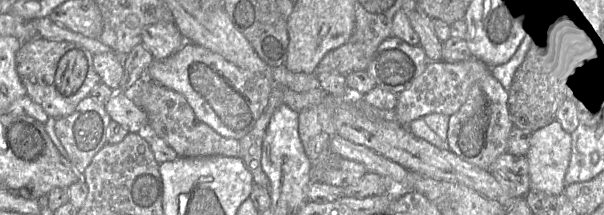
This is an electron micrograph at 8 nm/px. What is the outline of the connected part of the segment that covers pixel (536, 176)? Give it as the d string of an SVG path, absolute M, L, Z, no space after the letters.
M557 120L532 133L526 154L531 190L544 191L555 196L564 193L571 145L571 134Z

